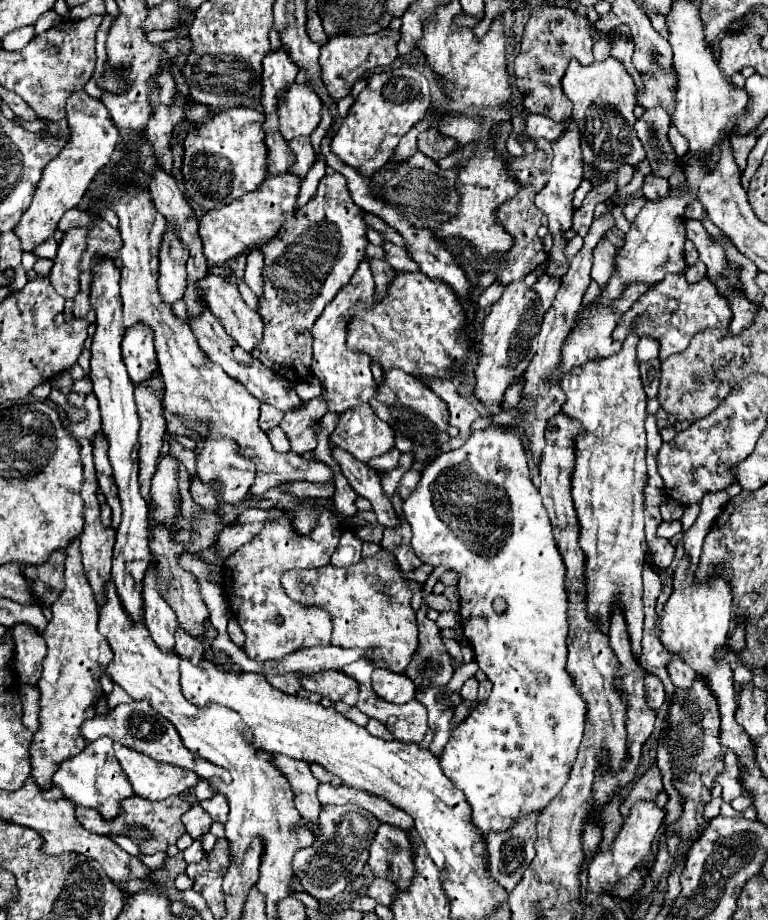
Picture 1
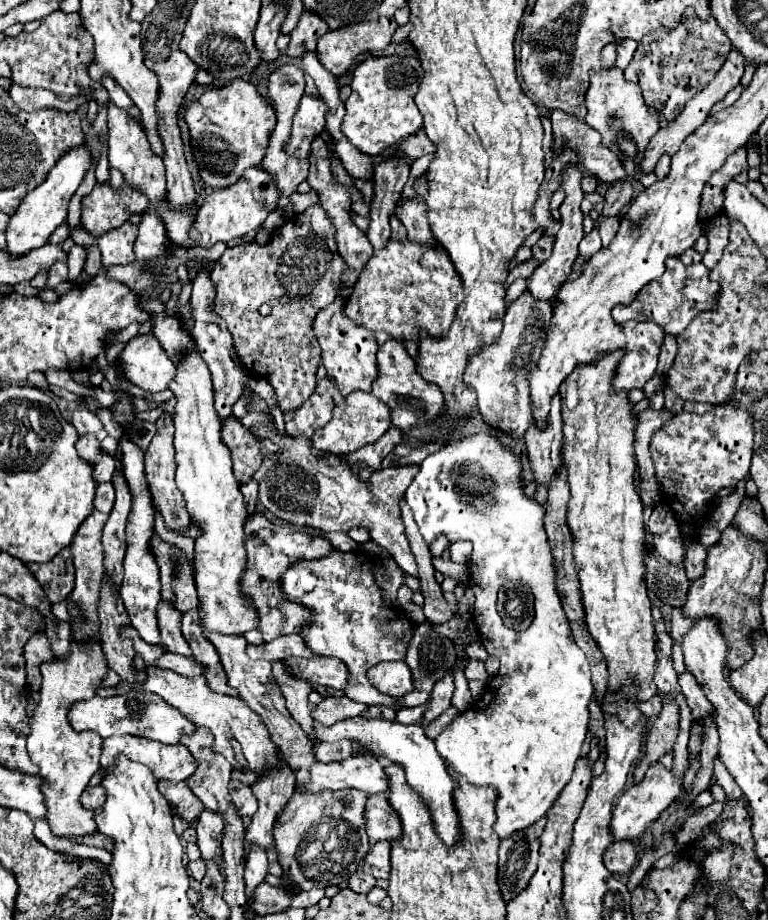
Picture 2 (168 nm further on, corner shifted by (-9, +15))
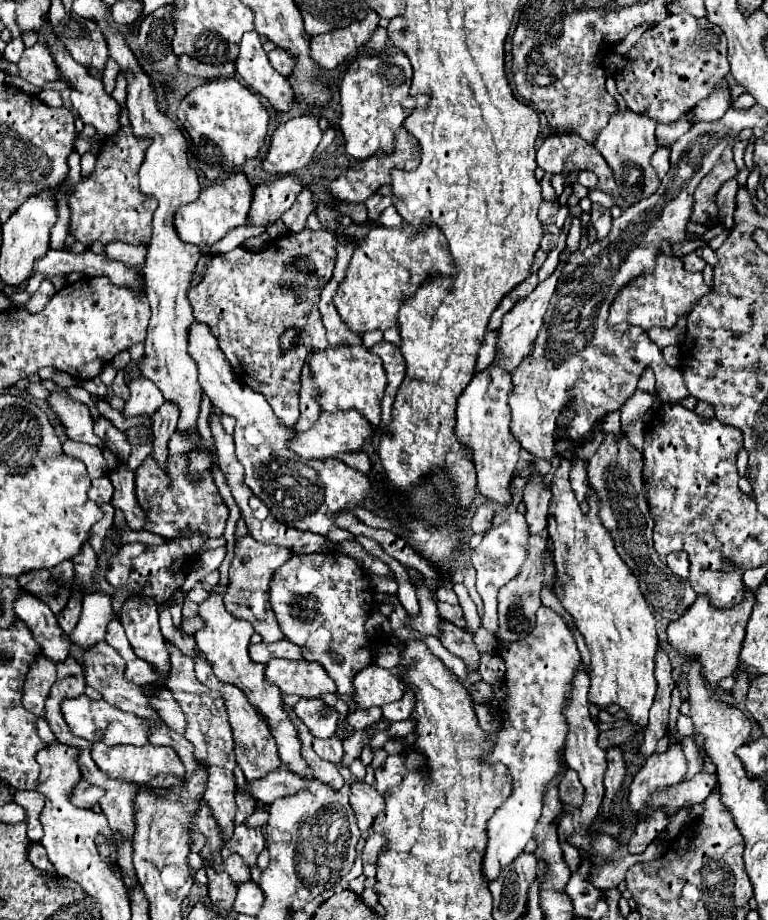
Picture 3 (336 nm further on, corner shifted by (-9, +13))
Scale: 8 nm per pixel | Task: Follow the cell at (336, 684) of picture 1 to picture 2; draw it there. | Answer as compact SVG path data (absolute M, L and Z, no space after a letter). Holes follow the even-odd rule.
M290 657L286 659L286 665L296 677L308 679L312 685L328 685L332 689L346 689L348 685L348 667L346 663L334 659L334 657L314 657L314 659L300 659Z

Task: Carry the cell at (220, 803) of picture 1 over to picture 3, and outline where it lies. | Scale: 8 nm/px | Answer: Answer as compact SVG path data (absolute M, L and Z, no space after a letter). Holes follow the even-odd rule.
M238 795L236 805L238 805L236 823L244 823L252 815L252 811L256 809L256 803L254 803L254 799L250 799L250 795Z

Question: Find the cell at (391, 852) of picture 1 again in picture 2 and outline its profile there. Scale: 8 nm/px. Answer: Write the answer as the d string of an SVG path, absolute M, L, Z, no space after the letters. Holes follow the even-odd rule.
M376 793L376 795L368 797L366 819L368 819L366 833L368 833L370 841L374 841L374 843L390 841L392 843L402 837L400 817L384 793Z

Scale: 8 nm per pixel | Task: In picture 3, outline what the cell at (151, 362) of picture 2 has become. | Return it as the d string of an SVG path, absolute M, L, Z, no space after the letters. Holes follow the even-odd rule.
M136 365L130 377L130 399L126 401L122 415L124 417L138 417L138 415L150 417L162 403L164 403L164 397L158 391L158 387L146 381L146 377L140 377L138 365Z

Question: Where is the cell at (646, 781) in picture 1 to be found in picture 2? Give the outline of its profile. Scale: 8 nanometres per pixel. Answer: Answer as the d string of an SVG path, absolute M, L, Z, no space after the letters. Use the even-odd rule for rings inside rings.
M666 695L662 697L664 697L664 707L646 735L646 755L640 761L640 765L634 769L636 783L644 779L644 773L648 771L650 765L658 763L662 755L672 751L678 737L678 707Z

